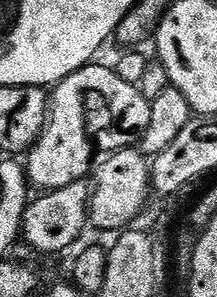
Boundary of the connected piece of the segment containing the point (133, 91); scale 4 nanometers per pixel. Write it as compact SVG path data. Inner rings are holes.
M100 62L70 74L55 85L44 133L27 153L26 171L31 187L53 192L85 179L101 154L131 148L143 137L150 126L151 108L137 85L122 82L116 71L103 68Z

